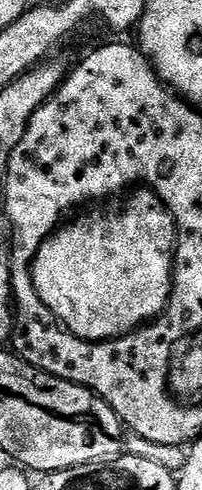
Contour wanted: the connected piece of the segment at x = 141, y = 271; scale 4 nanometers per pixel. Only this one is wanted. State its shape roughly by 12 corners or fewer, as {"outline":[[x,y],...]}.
{"outline":[[137,187],[32,260],[39,300],[83,340],[151,323],[176,222]]}

